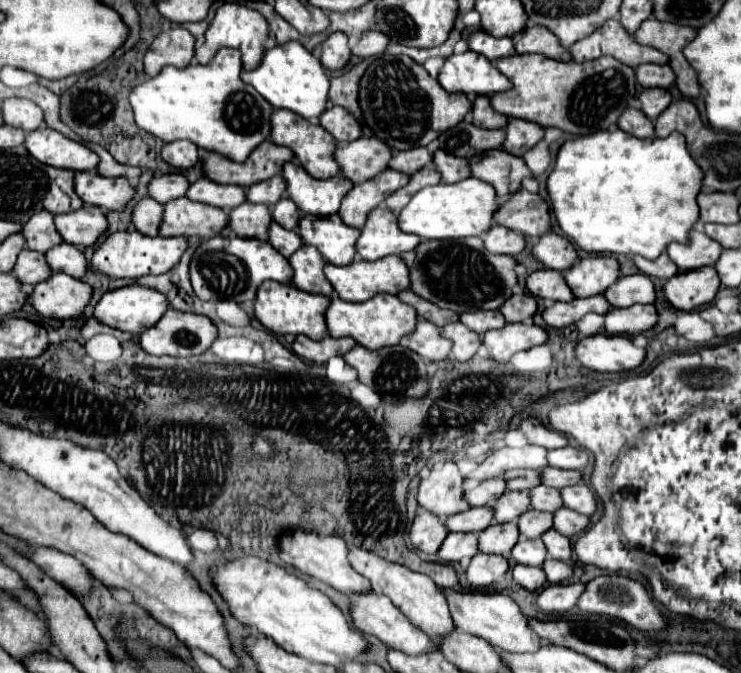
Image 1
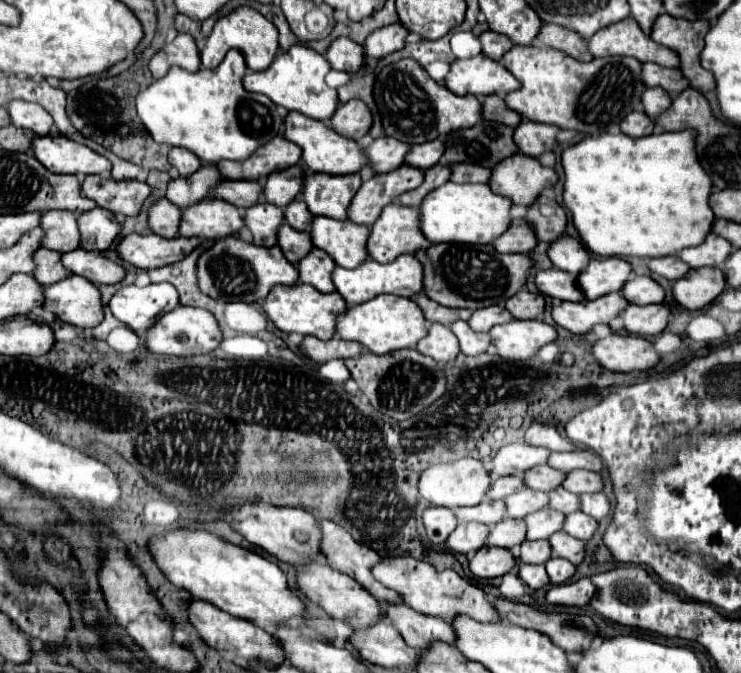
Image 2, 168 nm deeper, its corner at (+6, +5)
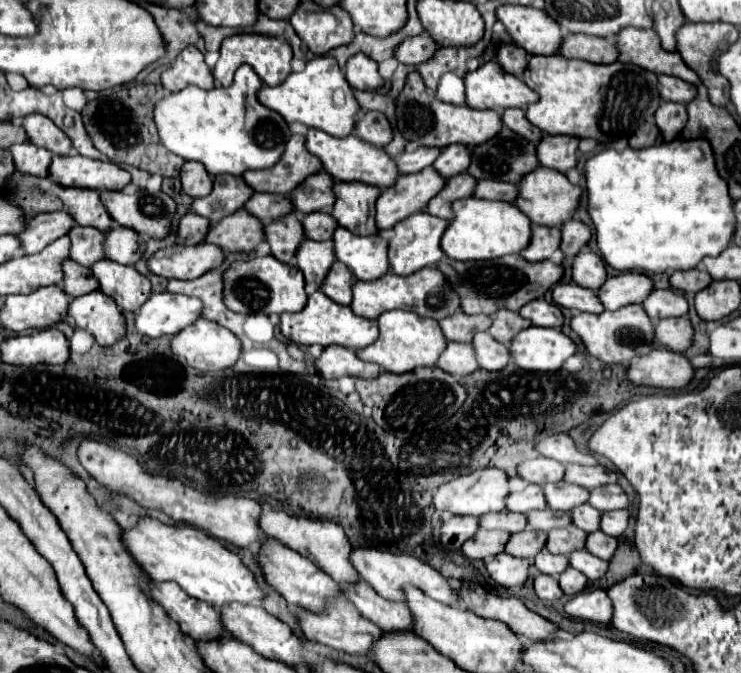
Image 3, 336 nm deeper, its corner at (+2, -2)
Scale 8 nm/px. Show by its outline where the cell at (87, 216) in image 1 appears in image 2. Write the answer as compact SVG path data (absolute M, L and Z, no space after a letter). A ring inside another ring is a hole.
M102 207L80 213L78 227L82 233L82 247L98 253L104 253L120 235L120 223L114 213Z

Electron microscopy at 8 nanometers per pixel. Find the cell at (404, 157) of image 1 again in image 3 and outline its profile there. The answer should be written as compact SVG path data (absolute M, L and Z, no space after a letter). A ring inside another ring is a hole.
M464 144L446 146L432 166L444 178L450 178L452 174L460 174L464 172L464 166L468 166L468 148Z

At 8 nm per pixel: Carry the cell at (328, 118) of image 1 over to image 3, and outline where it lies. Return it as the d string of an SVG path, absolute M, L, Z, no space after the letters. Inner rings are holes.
M364 112L354 124L354 134L378 148L384 148L392 140L392 128L380 112Z

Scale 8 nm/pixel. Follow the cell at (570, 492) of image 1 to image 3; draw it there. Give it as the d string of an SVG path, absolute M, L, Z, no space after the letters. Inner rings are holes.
M610 510L610 512L602 514L600 530L604 534L618 538L626 530L626 526L628 526L628 512L626 510Z

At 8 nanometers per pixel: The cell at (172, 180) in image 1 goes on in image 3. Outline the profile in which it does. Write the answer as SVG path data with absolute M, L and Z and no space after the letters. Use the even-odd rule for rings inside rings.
M218 174L214 178L212 192L204 198L192 200L192 212L208 218L210 222L218 222L220 218L240 210L252 192L254 190L240 176Z

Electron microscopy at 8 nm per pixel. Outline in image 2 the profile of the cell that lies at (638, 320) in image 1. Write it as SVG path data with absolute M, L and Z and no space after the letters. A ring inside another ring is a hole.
M662 303L658 305L628 305L628 309L622 313L622 319L626 323L626 329L632 335L642 337L656 337L660 335L670 321L670 309Z

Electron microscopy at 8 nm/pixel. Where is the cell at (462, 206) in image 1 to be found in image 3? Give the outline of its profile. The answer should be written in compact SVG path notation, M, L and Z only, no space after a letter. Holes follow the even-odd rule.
M460 198L452 202L452 218L442 236L442 250L452 260L492 260L504 254L516 254L528 246L530 222L528 216L516 210L510 202Z

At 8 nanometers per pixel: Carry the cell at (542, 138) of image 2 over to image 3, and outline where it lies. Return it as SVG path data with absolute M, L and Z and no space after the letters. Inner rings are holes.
M544 136L538 146L538 160L540 166L554 168L558 172L566 172L568 168L574 168L578 162L576 150L578 150L580 138L574 136Z

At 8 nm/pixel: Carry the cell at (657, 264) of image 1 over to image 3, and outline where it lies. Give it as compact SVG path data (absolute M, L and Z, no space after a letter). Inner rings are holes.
M696 268L692 270L678 270L678 272L672 272L670 274L670 286L674 290L682 290L682 292L698 292L698 290L704 290L704 286L708 286L712 282L710 274L708 272L700 272Z

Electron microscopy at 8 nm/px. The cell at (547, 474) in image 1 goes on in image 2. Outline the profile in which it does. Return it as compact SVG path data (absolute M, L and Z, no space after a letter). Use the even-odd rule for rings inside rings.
M578 469L578 471L566 473L562 487L576 493L576 495L584 495L584 493L600 493L604 483L602 483L602 477L598 473Z

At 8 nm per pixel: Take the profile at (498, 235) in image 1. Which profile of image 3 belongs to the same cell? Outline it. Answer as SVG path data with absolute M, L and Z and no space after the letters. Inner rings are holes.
M532 224L530 244L520 252L528 262L540 262L552 256L552 252L560 246L560 230L556 226L536 226Z

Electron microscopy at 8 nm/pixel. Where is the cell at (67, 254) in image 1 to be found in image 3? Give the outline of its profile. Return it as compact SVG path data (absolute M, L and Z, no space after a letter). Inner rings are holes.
M100 260L90 266L100 290L114 298L122 310L138 310L152 294L150 280L132 266L122 266L112 260Z

